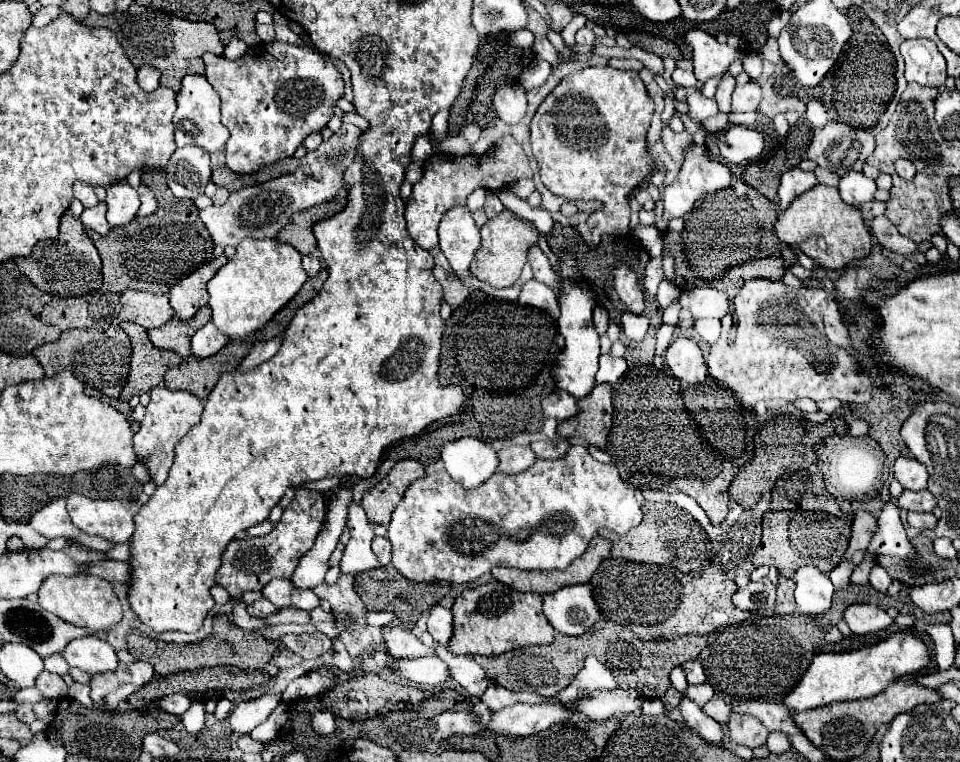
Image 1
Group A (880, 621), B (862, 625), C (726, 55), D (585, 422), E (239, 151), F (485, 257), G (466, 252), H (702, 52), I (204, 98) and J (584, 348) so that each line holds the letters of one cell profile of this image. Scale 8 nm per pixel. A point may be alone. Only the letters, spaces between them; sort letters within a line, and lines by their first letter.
A B
C H
D
E
F
G
I
J

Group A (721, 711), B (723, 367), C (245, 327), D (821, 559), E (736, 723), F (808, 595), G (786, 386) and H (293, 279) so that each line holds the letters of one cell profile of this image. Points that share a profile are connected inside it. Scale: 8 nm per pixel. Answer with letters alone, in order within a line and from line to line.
A
B G
C H
D
E
F

